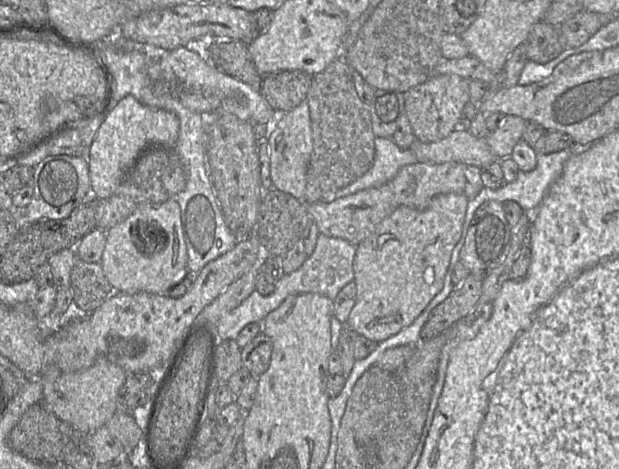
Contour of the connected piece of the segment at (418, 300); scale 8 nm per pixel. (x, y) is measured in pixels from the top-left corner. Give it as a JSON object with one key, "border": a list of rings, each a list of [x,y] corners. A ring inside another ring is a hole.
{"border":[[[445,193],[432,198],[421,210],[400,206],[356,246],[356,302],[346,321],[349,328],[380,343],[413,323],[444,286],[468,201],[464,193]]]}

